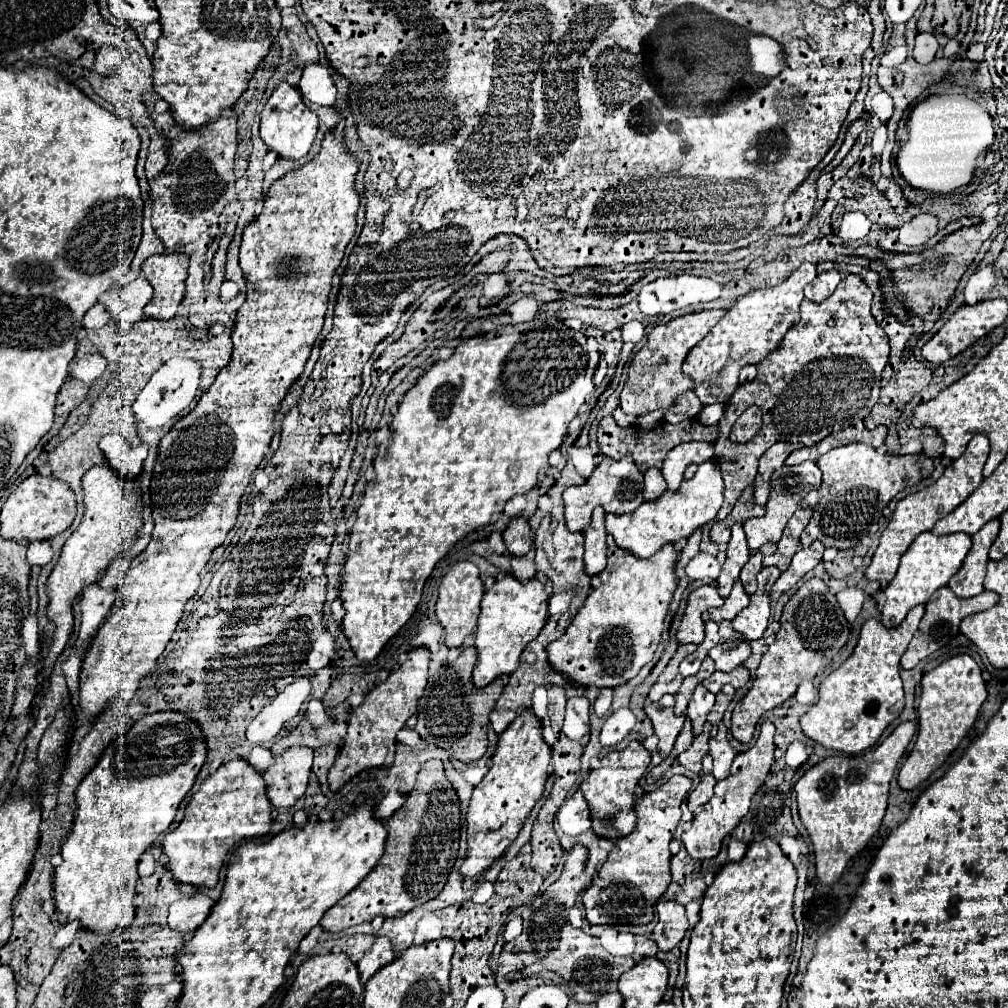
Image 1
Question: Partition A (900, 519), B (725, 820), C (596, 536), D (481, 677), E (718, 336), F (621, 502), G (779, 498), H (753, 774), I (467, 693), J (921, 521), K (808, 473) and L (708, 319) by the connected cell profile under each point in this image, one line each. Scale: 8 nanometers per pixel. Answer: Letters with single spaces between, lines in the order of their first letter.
A J
B H
C
D
E
F
G K
I
L

